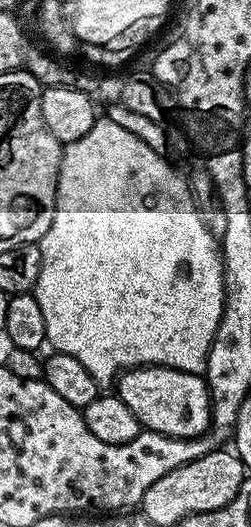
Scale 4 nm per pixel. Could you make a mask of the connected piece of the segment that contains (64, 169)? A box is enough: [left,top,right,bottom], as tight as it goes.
[35,117,223,385]

